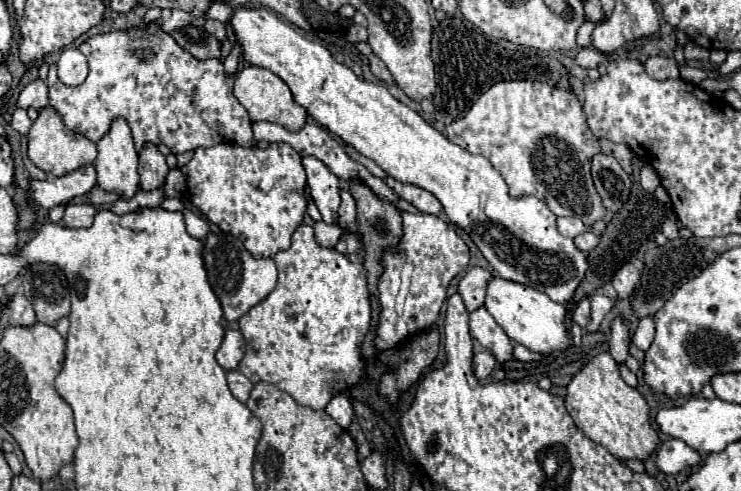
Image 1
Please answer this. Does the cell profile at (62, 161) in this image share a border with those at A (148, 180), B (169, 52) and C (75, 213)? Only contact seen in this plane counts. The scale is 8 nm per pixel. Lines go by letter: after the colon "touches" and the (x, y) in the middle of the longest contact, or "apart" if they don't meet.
A: apart
B: touches (69, 128)
C: apart

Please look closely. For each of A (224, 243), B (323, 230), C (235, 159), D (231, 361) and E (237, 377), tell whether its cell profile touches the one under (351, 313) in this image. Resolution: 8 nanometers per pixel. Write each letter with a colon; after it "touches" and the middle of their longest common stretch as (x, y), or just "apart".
A: touches (267, 294)
B: touches (316, 239)
C: touches (291, 239)
D: touches (244, 347)
E: touches (245, 376)

